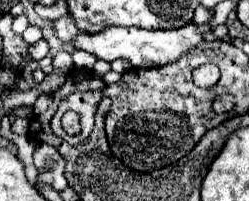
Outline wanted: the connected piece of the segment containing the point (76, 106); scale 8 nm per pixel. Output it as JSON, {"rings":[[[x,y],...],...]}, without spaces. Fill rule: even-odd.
{"rings":[[[85,91],[85,93],[71,93],[63,99],[54,114],[50,126],[55,135],[67,141],[70,145],[78,145],[89,137],[89,133],[95,127],[95,113],[97,105],[103,99],[103,91]],[[73,109],[79,113],[81,119],[81,133],[76,136],[67,135],[61,125],[61,118],[66,111]]]}

